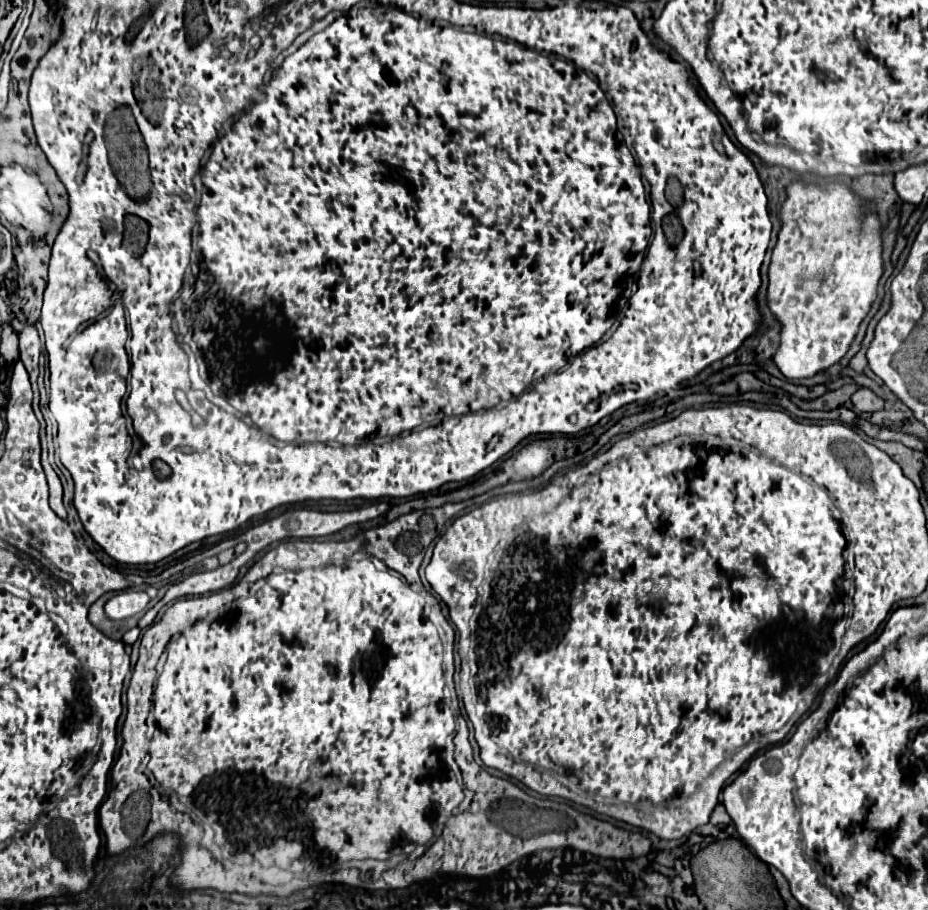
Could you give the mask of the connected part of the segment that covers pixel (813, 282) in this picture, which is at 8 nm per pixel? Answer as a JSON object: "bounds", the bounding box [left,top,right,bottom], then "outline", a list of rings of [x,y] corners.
{"bounds":[767,182,883,378],"outline":[[[793,182],[787,188],[787,200],[781,208],[781,222],[779,240],[771,256],[771,282],[767,288],[771,312],[783,324],[781,346],[773,360],[783,376],[809,378],[845,356],[861,320],[877,296],[877,282],[883,274],[881,224],[875,216],[875,208],[861,208],[857,196],[845,184],[807,186],[803,182]]]}

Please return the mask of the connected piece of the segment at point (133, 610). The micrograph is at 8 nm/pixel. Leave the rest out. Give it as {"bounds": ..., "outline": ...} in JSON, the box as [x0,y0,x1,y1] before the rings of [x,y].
{"bounds":[105,590,149,620],"outline":[[[123,590],[107,600],[105,616],[109,620],[125,620],[143,612],[149,604],[149,596],[143,590]]]}

